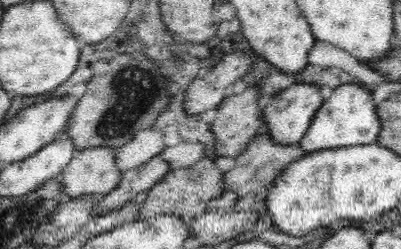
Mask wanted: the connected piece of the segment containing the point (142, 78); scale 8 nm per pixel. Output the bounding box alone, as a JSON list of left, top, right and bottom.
[64,52,173,151]

